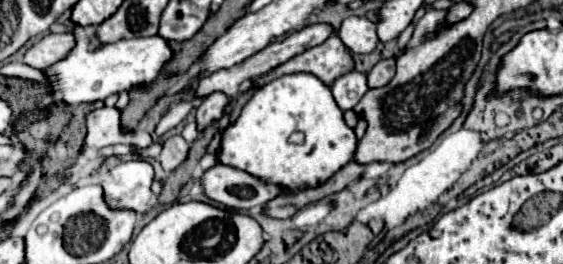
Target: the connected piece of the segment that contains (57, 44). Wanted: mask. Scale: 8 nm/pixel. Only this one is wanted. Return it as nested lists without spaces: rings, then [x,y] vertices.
[[[70,32],[48,34],[24,54],[24,62],[34,68],[48,68],[50,64],[54,64],[54,60],[68,56],[70,48],[74,48],[74,36]]]

